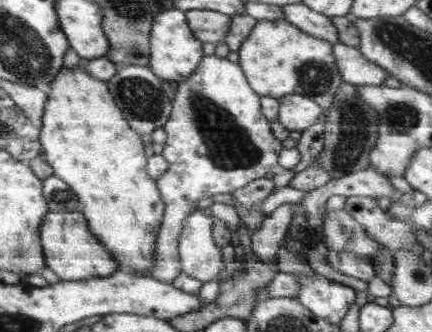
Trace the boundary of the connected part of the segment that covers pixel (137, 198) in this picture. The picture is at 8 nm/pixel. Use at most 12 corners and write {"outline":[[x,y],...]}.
{"outline":[[64,67],[44,157],[123,269],[167,217],[147,138],[108,82]]}

